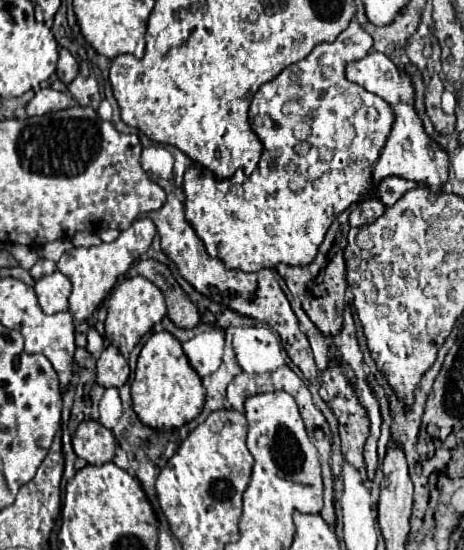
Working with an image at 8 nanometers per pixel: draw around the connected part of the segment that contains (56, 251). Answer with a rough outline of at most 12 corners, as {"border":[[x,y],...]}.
{"border":[[53,240],[37,250],[41,258],[57,262],[73,248],[69,240]]}

